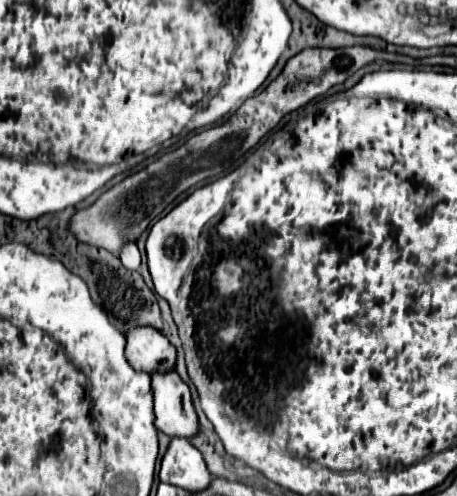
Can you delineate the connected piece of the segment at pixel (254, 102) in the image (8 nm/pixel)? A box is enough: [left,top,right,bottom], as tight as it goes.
[68,46,388,256]

